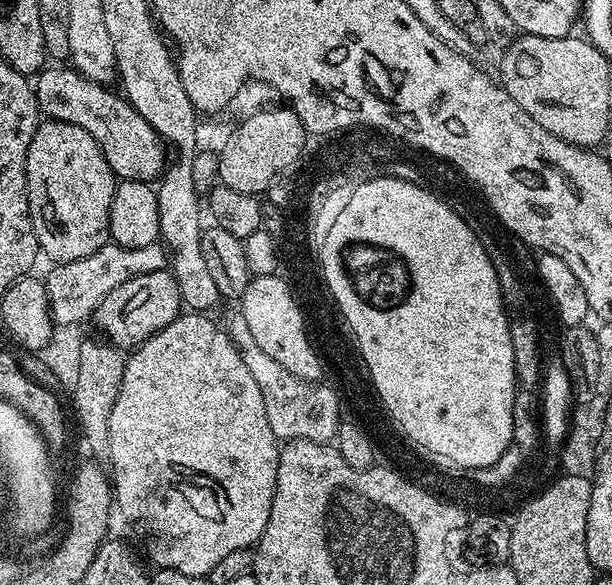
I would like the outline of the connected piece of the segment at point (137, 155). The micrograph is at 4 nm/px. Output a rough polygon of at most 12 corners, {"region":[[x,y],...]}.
{"region":[[68,65],[34,79],[48,119],[86,129],[117,180],[159,180],[164,140]]}

